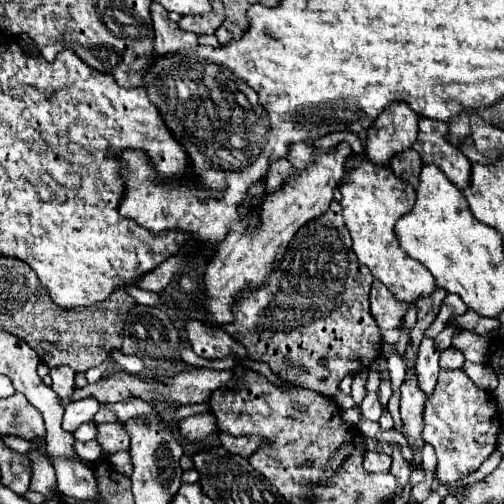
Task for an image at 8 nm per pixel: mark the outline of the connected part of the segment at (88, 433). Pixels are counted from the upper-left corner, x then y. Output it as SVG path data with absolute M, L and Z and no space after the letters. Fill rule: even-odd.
M93 421L82 424L73 434L75 436L75 439L79 441L95 440L95 438L97 438L96 425Z

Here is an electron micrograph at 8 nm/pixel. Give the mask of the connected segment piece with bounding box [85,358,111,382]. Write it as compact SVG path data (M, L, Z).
M109 358L107 362L103 362L101 366L97 366L97 368L89 368L89 370L85 372L87 382L97 382L105 372L109 372L109 362L111 362L111 358Z

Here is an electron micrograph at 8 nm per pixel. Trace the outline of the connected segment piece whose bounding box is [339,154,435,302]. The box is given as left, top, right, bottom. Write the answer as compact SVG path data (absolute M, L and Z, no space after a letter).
M351 154L349 158L353 158L353 166L345 168L339 192L343 194L343 220L347 230L351 232L353 252L357 254L357 260L365 264L371 274L395 294L397 300L415 302L419 296L431 294L435 290L431 272L421 262L415 262L411 256L403 254L393 230L397 218L411 210L415 202L413 186L397 178L391 166L377 166L365 154Z

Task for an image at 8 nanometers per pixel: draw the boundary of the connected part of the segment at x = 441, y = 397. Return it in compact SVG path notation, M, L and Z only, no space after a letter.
M461 368L439 370L435 392L425 402L425 428L421 436L437 452L437 480L441 486L451 486L451 482L475 472L493 454L497 448L497 434L501 430L501 420L497 418L497 404L489 390L475 386L475 382Z

